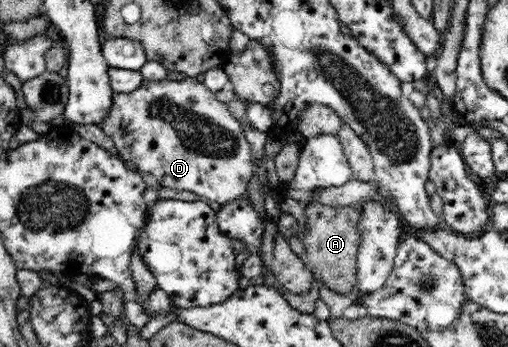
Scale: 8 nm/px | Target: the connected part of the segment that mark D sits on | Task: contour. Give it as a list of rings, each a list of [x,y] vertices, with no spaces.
[[[189,77],[179,81],[167,79],[163,79],[163,81],[144,80],[144,82],[141,83],[141,87],[138,87],[135,91],[129,92],[128,94],[118,94],[114,92],[112,98],[113,103],[111,110],[108,111],[108,115],[104,119],[104,125],[100,128],[105,132],[106,136],[109,136],[109,138],[113,140],[119,158],[124,161],[133,161],[140,173],[151,173],[151,175],[154,175],[155,179],[157,179],[163,188],[177,189],[177,191],[192,191],[200,195],[202,199],[217,201],[220,205],[245,198],[248,199],[248,181],[251,179],[251,176],[255,174],[254,162],[251,155],[251,144],[247,142],[247,138],[245,138],[243,134],[241,123],[229,112],[227,103],[219,101],[216,93],[207,89],[207,86],[205,86],[203,82],[198,82],[196,78]]]

